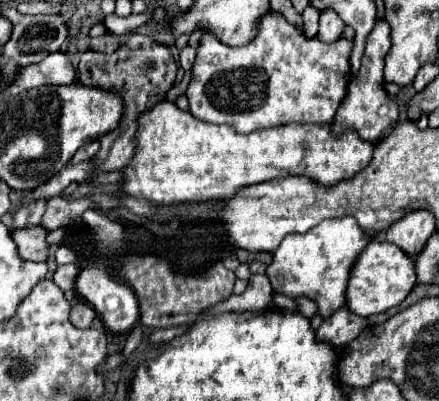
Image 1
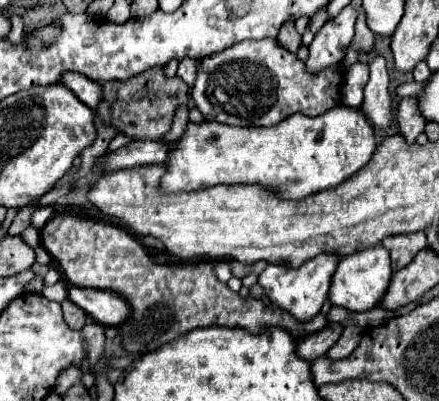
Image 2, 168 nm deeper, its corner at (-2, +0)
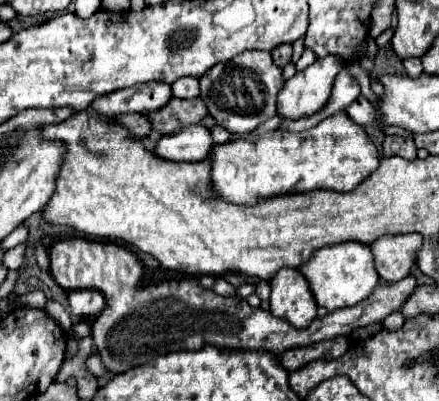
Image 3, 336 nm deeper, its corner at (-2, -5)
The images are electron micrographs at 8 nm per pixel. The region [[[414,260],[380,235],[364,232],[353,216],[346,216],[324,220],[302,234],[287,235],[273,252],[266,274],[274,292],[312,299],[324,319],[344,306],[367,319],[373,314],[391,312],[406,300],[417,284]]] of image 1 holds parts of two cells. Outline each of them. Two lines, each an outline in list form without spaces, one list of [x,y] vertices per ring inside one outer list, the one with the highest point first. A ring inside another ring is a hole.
[[[353,216],[329,218],[305,233],[290,234],[273,252],[266,274],[273,291],[297,298],[306,296],[318,306],[319,314],[327,319],[340,307],[346,306],[347,287],[354,262],[371,241],[380,235],[364,232]]]
[[[382,238],[371,241],[362,251],[359,260],[354,262],[347,287],[346,307],[350,312],[366,319],[373,314],[391,312],[393,307],[406,300],[417,284],[414,260],[415,258],[403,252],[403,249]]]

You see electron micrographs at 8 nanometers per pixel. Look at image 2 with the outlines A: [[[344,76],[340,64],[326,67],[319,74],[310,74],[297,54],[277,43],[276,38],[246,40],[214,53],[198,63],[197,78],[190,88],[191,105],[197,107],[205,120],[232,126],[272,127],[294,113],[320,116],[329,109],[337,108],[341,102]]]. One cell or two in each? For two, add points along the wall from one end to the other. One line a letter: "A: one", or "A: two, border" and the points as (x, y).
A: one

